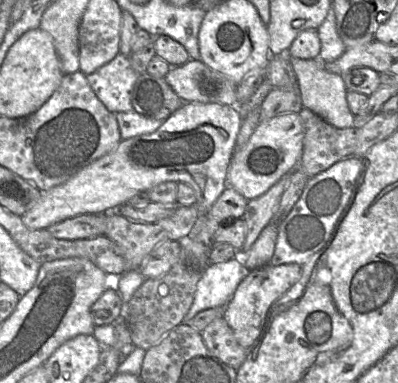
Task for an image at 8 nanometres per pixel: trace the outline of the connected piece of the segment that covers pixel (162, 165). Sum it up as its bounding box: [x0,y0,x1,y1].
[21,103,241,230]

